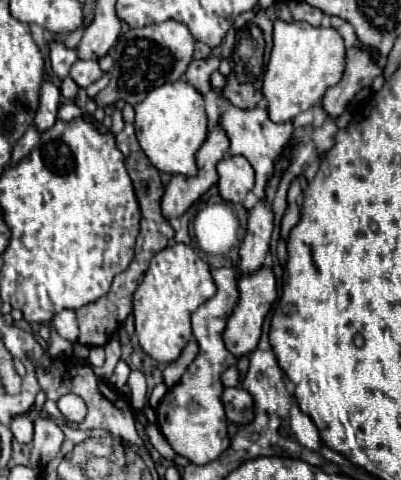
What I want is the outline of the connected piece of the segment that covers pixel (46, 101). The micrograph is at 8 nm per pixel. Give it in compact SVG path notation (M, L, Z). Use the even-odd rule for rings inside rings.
M44 83L42 91L40 91L40 107L34 117L34 125L40 133L48 131L54 125L58 105L60 105L60 89L52 83Z

